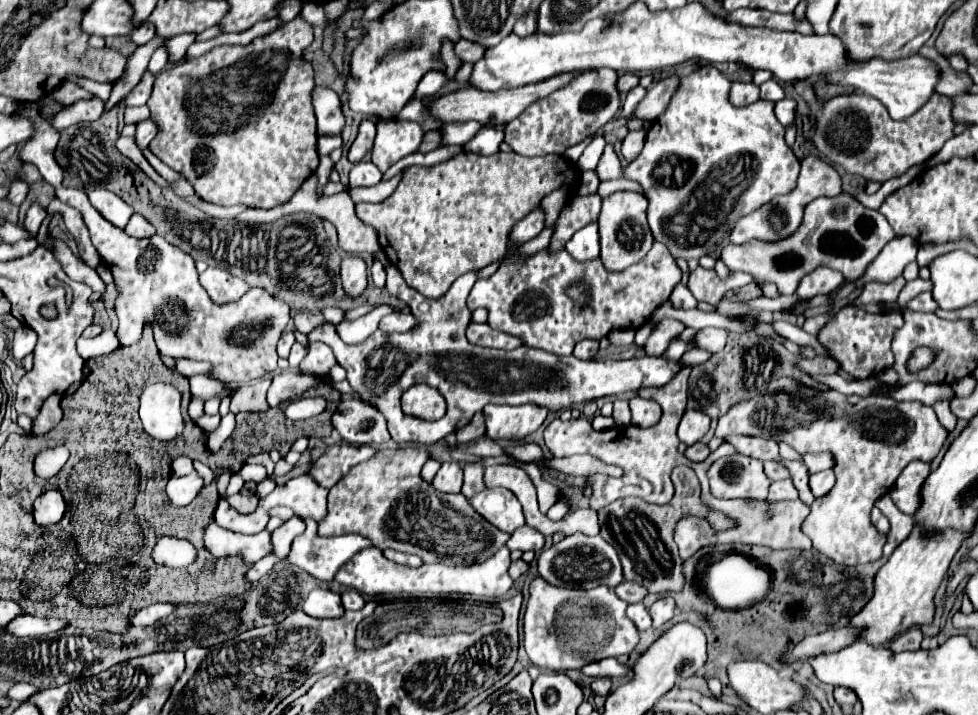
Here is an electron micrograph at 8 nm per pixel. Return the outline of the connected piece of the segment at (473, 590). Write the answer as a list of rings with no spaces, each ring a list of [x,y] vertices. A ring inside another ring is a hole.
[[[503,546],[497,554],[494,554],[486,562],[472,562],[472,564],[422,564],[420,568],[402,566],[396,562],[390,562],[382,556],[378,548],[368,548],[356,554],[338,574],[336,582],[340,582],[344,588],[354,588],[360,594],[416,594],[416,592],[432,592],[432,594],[474,594],[474,596],[486,596],[486,598],[500,598],[512,588],[512,578],[508,576],[510,566],[510,550]]]

